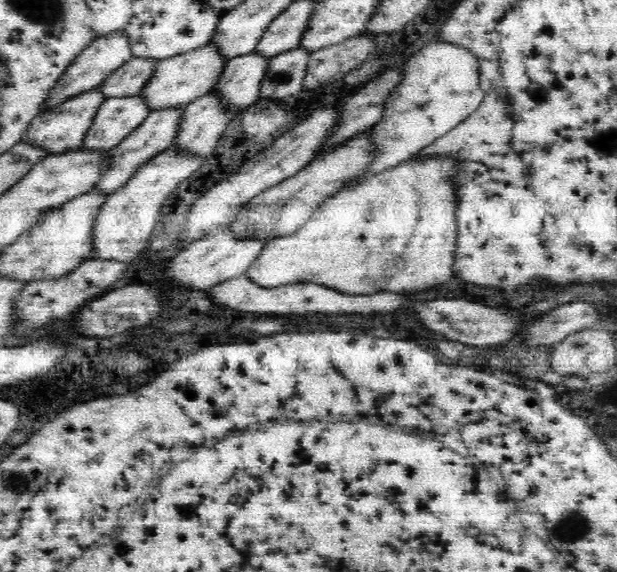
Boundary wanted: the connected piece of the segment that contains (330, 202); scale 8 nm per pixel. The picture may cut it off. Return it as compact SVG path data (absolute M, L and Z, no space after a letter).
M448 156L412 157L389 170L383 170L375 176L365 178L363 182L359 182L351 188L341 189L335 196L320 202L309 220L295 234L272 238L261 249L259 256L244 274L251 282L259 284L263 288L275 288L275 286L295 284L295 282L315 282L315 284L331 286L335 290L343 290L343 292L351 292L351 294L361 290L361 286L369 286L369 290L393 290L393 292L423 292L423 290L441 286L453 276L451 266L453 266L453 260L455 260L455 232L457 232L457 226L451 226L455 222L455 196L453 196L453 192L455 192L453 190L455 171L456 162Z

